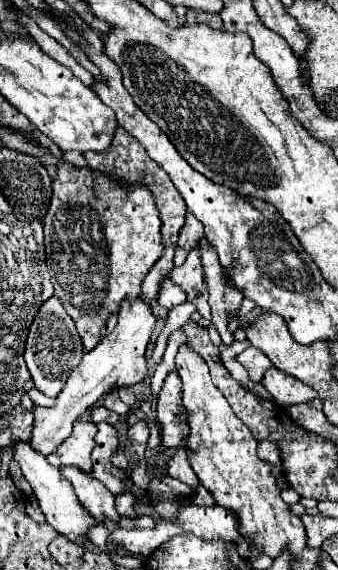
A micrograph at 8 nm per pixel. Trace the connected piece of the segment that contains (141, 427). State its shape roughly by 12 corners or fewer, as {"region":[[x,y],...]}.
{"region":[[144,420],[128,428],[130,444],[148,442]]}

